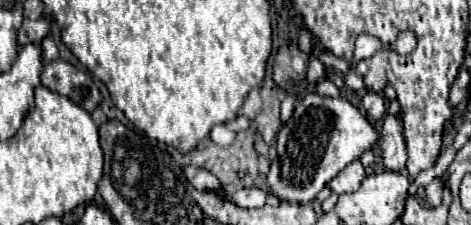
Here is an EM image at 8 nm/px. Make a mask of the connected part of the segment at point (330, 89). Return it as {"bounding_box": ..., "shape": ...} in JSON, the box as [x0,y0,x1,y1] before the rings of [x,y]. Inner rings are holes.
{"bounding_box":[315,78,339,96],"shape":[[[323,78],[323,80],[317,82],[315,92],[317,92],[319,96],[339,96],[339,88],[337,88],[331,80],[327,80],[327,78]]]}

